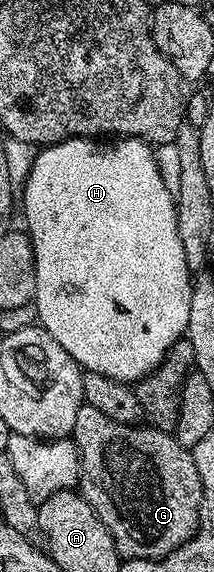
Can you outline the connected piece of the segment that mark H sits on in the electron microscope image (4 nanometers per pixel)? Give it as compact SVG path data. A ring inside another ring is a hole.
M69 137L65 141L57 141L53 145L44 146L34 156L33 166L31 171L27 175L23 188L19 193L19 209L25 212L25 225L31 243L33 244L33 250L35 251L35 287L37 288L37 295L35 298L35 304L37 306L37 320L40 328L44 329L46 333L51 335L51 339L55 339L55 343L59 343L59 347L63 347L63 351L67 351L67 355L71 355L71 359L75 359L77 364L81 366L82 370L91 373L102 373L107 375L111 379L116 381L123 381L126 383L136 383L141 380L142 377L146 377L149 373L154 373L159 367L159 363L167 355L167 351L174 343L177 342L180 337L189 328L189 312L191 311L191 291L193 290L194 280L191 278L191 272L187 265L187 259L184 257L183 244L179 241L179 230L176 227L176 209L177 203L175 200L175 194L171 191L167 191L167 183L163 183L163 175L159 175L159 167L157 166L157 154L151 148L151 145L146 141L141 141L135 137L123 137L120 139L90 139L87 137Z

